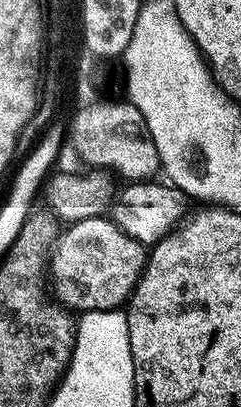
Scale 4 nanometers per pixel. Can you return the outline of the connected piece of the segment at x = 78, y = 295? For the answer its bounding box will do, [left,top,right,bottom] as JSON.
[48,215,147,314]

